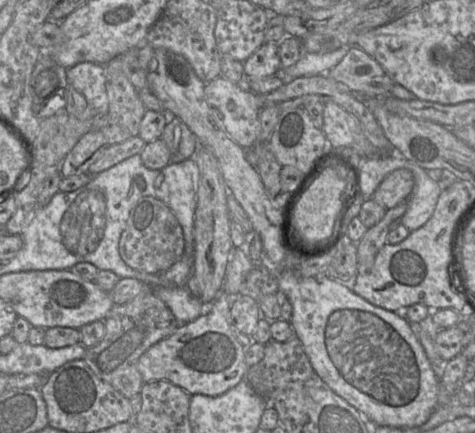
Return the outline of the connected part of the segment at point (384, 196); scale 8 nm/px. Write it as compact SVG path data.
M395 170L382 180L371 199L386 209L391 209L407 199L414 184L414 176L410 170Z

